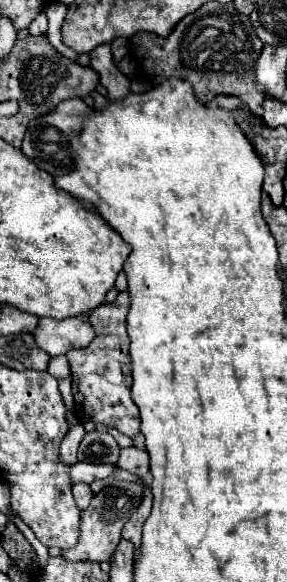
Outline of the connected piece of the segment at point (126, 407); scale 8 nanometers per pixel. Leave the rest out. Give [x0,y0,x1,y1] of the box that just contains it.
[67,291,141,437]

